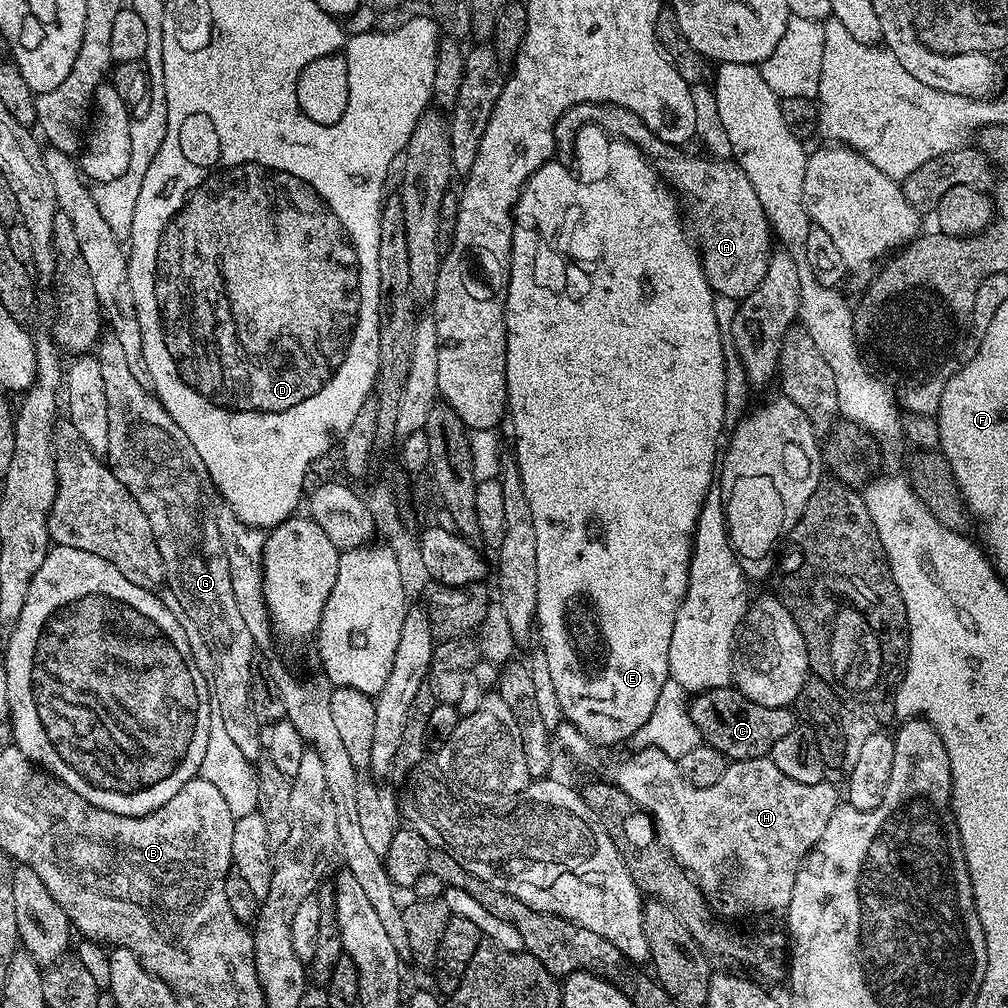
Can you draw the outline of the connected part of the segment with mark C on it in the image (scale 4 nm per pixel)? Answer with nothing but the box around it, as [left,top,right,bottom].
[688,686,798,761]

